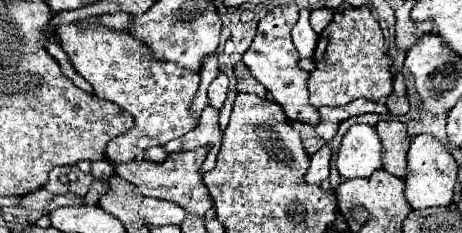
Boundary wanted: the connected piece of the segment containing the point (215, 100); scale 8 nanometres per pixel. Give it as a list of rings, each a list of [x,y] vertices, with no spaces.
[[[220,73],[208,87],[208,103],[220,111],[224,101],[226,101],[226,93],[228,93],[228,77],[224,73]]]

